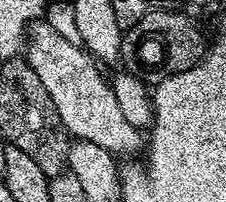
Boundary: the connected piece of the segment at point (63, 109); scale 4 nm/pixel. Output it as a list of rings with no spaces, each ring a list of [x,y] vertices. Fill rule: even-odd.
[[[41,19],[32,24],[29,31],[31,49],[27,54],[29,65],[39,75],[47,93],[51,95],[62,125],[76,140],[93,142],[106,152],[133,153],[143,145],[140,130],[129,124],[119,110],[113,86],[104,77],[102,66],[84,46],[69,40],[58,32],[48,20]],[[101,68],[101,69],[100,69]]]

